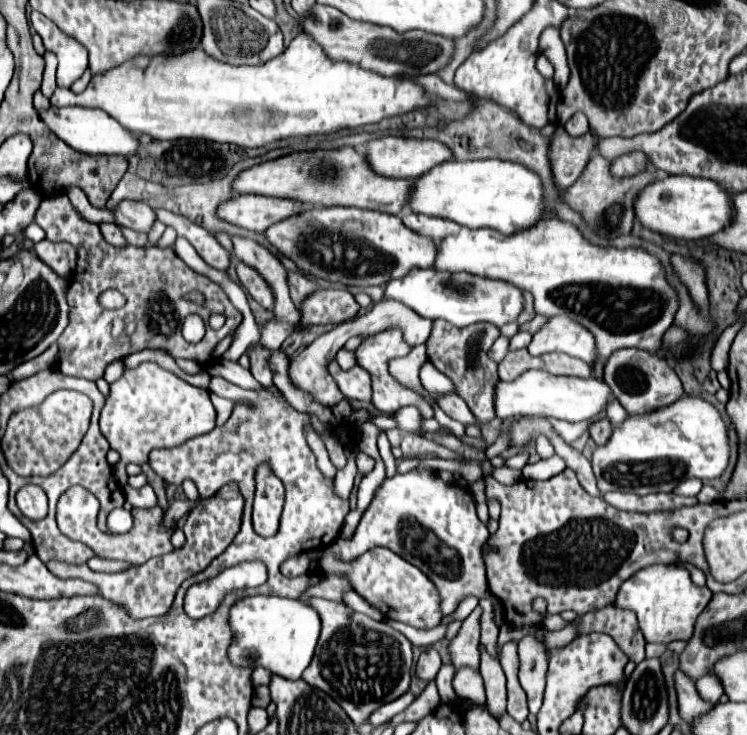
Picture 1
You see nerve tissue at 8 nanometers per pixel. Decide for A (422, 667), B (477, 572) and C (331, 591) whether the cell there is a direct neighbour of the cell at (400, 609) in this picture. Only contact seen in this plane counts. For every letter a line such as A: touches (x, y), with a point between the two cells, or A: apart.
A: apart
B: touches (405, 560)
C: touches (340, 577)

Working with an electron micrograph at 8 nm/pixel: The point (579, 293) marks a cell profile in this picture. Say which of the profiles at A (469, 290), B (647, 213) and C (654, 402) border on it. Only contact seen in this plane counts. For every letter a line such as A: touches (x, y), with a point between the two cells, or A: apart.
A: touches (480, 276)
B: apart
C: touches (636, 348)

